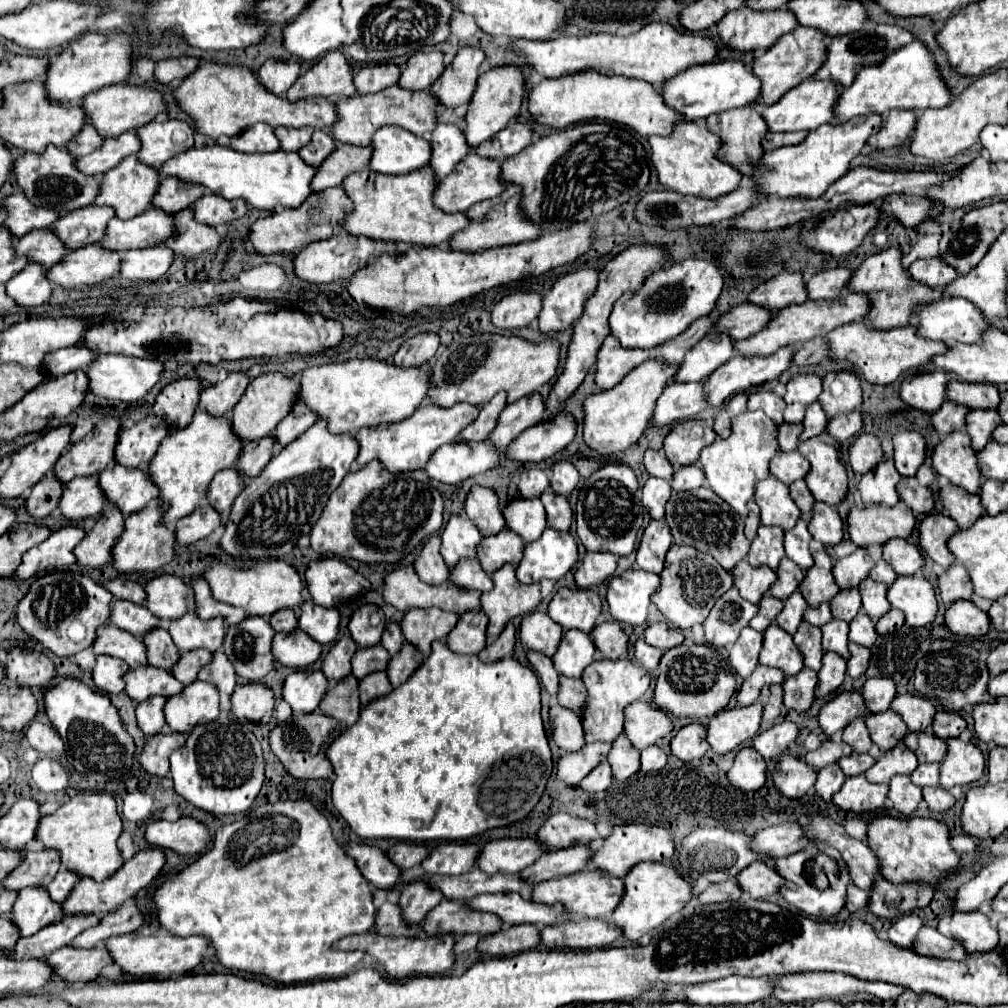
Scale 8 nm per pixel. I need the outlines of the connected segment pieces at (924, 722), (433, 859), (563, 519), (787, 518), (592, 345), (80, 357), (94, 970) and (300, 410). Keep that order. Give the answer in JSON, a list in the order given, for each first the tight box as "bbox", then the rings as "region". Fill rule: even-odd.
[{"bbox":[891,694,937,732],"region":[[[899,694],[893,700],[891,708],[903,718],[909,732],[931,730],[933,714],[937,712],[937,708],[927,698],[921,698],[921,696],[915,696],[915,694]]]},{"bbox":[421,844,479,874],"region":[[[439,844],[429,852],[429,858],[421,862],[425,874],[465,874],[475,866],[479,850],[475,844]]]},{"bbox":[541,490,573,532],"region":[[[547,490],[541,496],[541,502],[543,502],[545,510],[547,510],[547,524],[551,528],[555,528],[555,530],[567,532],[571,528],[571,522],[573,522],[573,512],[571,512],[571,506],[569,506],[567,498]]]},{"bbox":[755,476,801,530],"region":[[[769,476],[757,482],[755,502],[761,508],[761,524],[775,524],[783,530],[791,530],[801,518],[801,510],[789,496],[789,486]]]},{"bbox":[543,246,667,422],"region":[[[631,246],[629,250],[621,252],[613,260],[607,262],[607,266],[599,272],[599,284],[593,296],[587,300],[583,316],[573,324],[573,336],[567,348],[567,358],[565,358],[565,368],[557,382],[551,386],[549,396],[545,398],[545,418],[543,422],[555,418],[561,412],[561,406],[567,402],[567,398],[579,388],[583,378],[587,376],[589,368],[595,364],[595,356],[601,348],[601,342],[609,336],[609,314],[613,310],[613,304],[623,296],[623,292],[633,292],[641,288],[641,282],[645,280],[647,274],[667,266],[667,252],[659,246]]]},{"bbox":[43,346,97,378],"region":[[[73,346],[73,348],[61,348],[57,352],[47,354],[43,364],[47,366],[49,374],[57,378],[57,376],[69,374],[69,372],[73,372],[77,368],[87,370],[87,366],[89,366],[89,362],[93,362],[93,358],[97,358],[97,354],[91,352],[89,348]]]},{"bbox":[45,946,113,982],"region":[[[65,946],[49,954],[45,960],[49,962],[49,966],[53,966],[53,970],[57,970],[57,976],[67,982],[93,982],[95,978],[99,978],[103,966],[113,964],[105,948],[77,950]]]},{"bbox":[273,404,317,446],"region":[[[295,404],[291,412],[277,424],[273,432],[273,440],[281,446],[291,444],[295,438],[299,438],[307,428],[311,428],[317,422],[317,416],[309,412],[303,404]]]}]

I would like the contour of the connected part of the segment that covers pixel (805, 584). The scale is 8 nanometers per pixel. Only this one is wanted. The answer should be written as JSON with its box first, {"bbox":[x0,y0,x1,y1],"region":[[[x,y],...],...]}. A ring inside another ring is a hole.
{"bbox":[799,550,839,608],"region":[[[821,550],[813,554],[813,560],[815,564],[807,570],[799,586],[799,592],[803,594],[803,598],[811,608],[819,606],[821,602],[831,602],[839,592],[839,586],[835,584],[835,578],[833,578],[831,556],[825,550]]]}

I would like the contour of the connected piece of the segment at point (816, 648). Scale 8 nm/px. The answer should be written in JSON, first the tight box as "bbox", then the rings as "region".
{"bbox":[793,622,823,672],"region":[[[801,622],[801,626],[795,632],[793,640],[795,640],[795,644],[801,648],[801,652],[805,656],[805,666],[819,672],[821,670],[821,658],[823,658],[821,630],[817,626]]]}

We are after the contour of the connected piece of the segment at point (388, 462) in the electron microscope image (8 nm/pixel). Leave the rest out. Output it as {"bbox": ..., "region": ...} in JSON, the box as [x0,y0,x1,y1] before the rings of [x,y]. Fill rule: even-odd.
{"bbox":[353,402,479,474],"region":[[[425,402],[415,410],[413,416],[405,418],[405,422],[393,422],[393,426],[375,426],[373,430],[359,430],[357,434],[353,434],[353,438],[359,444],[357,462],[359,466],[365,466],[377,458],[385,466],[385,470],[393,474],[405,472],[405,470],[419,470],[427,464],[429,456],[433,454],[433,450],[437,450],[437,446],[455,442],[459,438],[459,432],[469,422],[473,422],[477,414],[479,414],[479,408],[469,406],[467,402],[459,402],[451,408],[439,408]]]}

